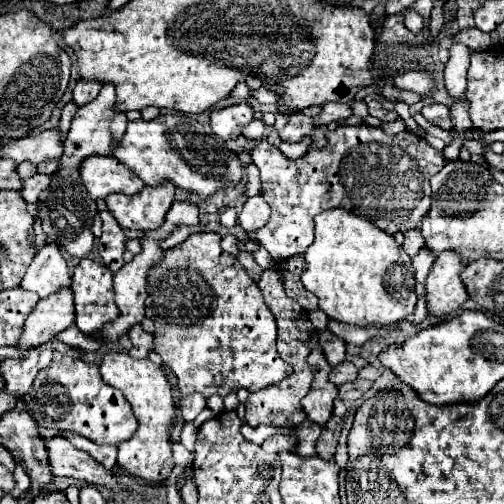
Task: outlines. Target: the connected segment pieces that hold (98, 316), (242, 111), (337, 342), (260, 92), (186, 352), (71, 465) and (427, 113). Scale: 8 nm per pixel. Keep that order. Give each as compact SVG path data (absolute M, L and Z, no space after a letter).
M88 257L80 259L78 267L72 275L72 291L74 291L74 305L76 305L76 325L82 333L94 335L98 333L106 323L114 321L120 311L114 303L114 287L112 287L112 271L104 267L102 263L96 263Z
M240 103L240 105L220 109L220 111L214 109L210 115L210 127L220 139L228 141L242 135L242 129L252 119L254 119L254 109L248 103Z
M328 329L320 331L318 339L320 339L320 347L332 367L346 359L346 343L340 337L336 337L332 331L328 331Z
M260 87L260 89L252 91L252 95L254 95L260 103L278 103L278 101L282 99L282 95L280 95L280 93L270 91L270 89L266 89L266 87Z
M218 233L190 235L186 243L166 251L164 261L150 271L146 315L154 319L156 351L164 365L174 371L182 395L198 391L204 397L214 393L226 397L230 391L238 391L242 387L248 391L260 391L268 385L280 383L292 373L292 367L276 351L276 321L264 303L262 291L240 261L222 251Z
M50 437L50 439L44 439L44 443L46 443L46 451L48 451L48 463L50 463L50 469L54 475L72 477L72 479L78 479L78 481L90 483L90 485L104 485L112 491L122 489L116 483L112 473L104 471L104 467L100 467L100 463L96 463L88 453L72 447L66 439Z
M426 105L426 107L422 109L422 115L424 115L430 123L434 123L434 125L446 129L446 131L452 131L450 109L448 109L446 105Z

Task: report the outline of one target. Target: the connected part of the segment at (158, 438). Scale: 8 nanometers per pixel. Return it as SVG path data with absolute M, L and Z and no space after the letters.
M110 351L104 355L100 363L100 373L106 383L110 383L112 387L124 393L138 419L136 433L128 441L118 445L118 465L126 473L140 477L148 483L166 479L174 467L172 443L180 437L182 431L180 411L172 397L172 387L168 383L166 373L150 359L134 359L128 353L120 353L120 351Z

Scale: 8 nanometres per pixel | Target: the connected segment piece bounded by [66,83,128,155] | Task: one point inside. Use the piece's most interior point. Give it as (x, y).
(98, 121)

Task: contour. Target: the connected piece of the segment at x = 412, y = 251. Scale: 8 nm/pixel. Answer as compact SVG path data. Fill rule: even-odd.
M410 229L404 233L404 249L410 257L414 257L424 247L424 239L420 235L420 229Z

